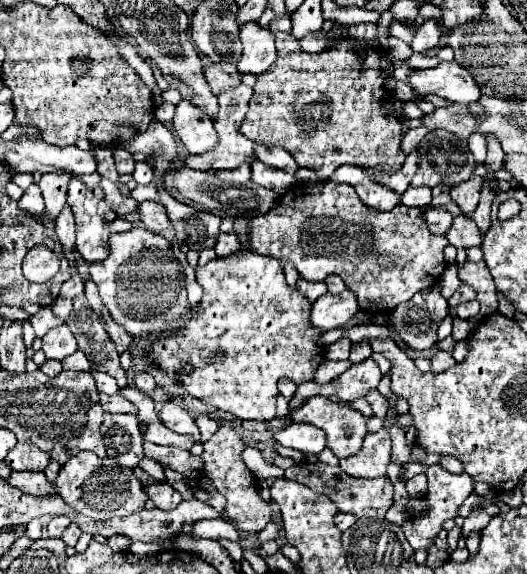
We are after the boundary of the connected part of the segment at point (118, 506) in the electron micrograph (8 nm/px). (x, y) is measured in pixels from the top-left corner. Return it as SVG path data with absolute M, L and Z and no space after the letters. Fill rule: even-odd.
M80 452L72 456L60 468L54 486L66 504L92 520L108 520L114 516L134 514L144 508L144 502L148 498L134 470L118 466L114 458L98 458L92 452Z

